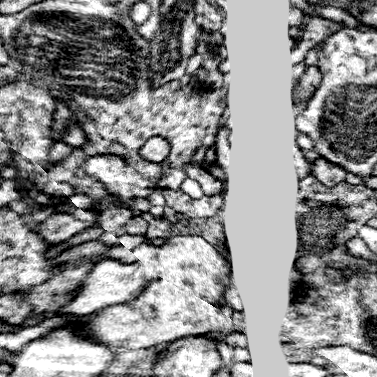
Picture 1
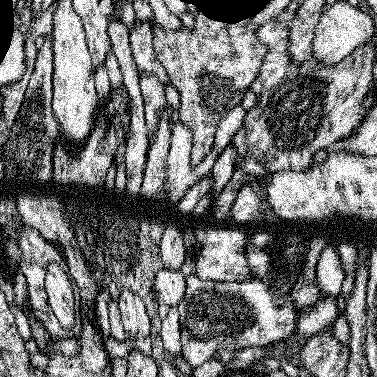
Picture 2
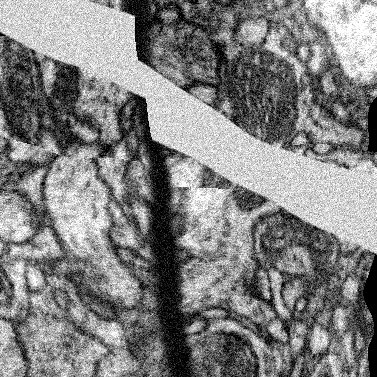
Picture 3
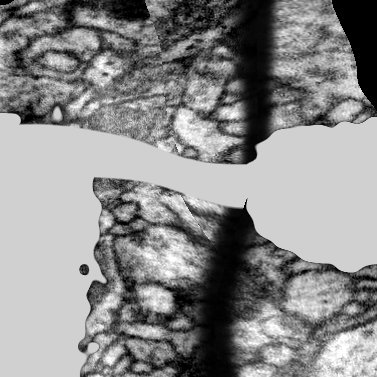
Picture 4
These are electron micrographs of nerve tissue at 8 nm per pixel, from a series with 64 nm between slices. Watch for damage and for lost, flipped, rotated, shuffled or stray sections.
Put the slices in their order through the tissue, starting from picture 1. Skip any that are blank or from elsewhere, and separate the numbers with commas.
1, 3, 4, 2

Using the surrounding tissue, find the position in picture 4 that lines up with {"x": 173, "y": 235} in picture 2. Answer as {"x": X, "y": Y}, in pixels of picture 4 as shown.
{"x": 141, "y": 211}

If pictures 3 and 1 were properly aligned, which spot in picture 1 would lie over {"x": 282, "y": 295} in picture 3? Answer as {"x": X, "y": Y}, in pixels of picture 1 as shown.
{"x": 217, "y": 51}

